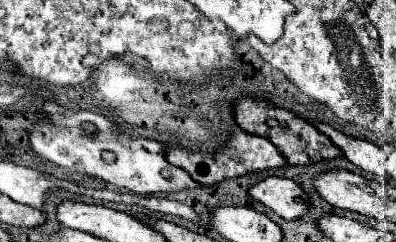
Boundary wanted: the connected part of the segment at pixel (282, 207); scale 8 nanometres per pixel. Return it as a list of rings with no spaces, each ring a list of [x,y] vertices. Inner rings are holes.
[[[266,177],[254,183],[248,191],[254,201],[270,207],[284,219],[298,219],[308,207],[308,197],[300,185],[286,177]]]

